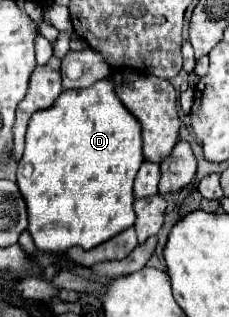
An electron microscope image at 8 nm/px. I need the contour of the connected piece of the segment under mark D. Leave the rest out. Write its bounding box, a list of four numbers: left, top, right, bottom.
[18,75,144,251]

